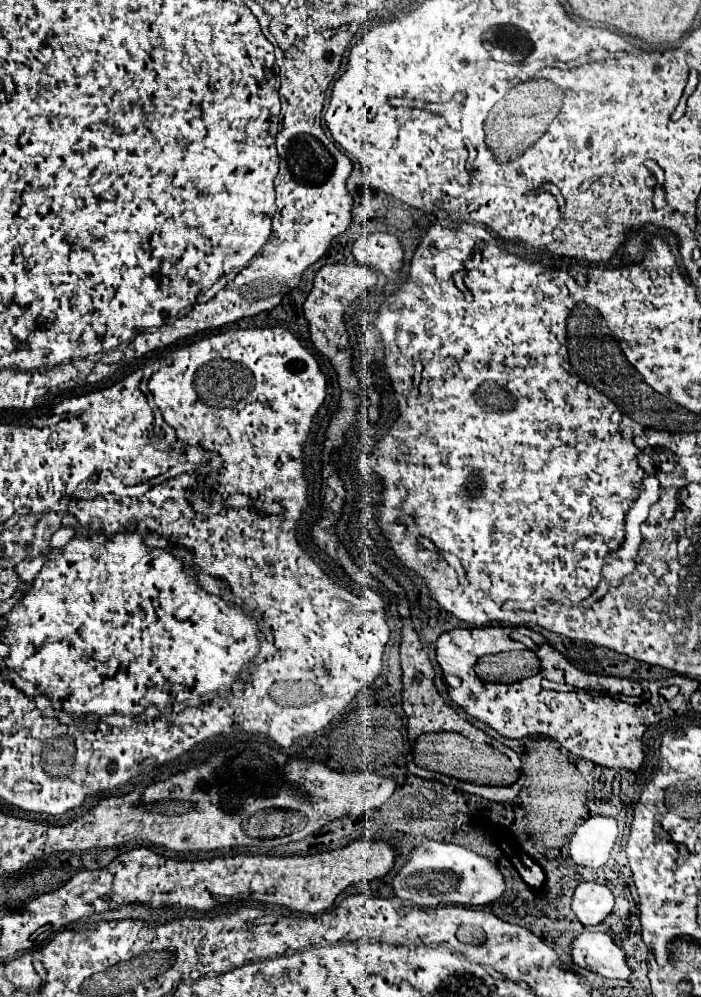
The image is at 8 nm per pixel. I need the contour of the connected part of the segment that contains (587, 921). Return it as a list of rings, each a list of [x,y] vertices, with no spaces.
[[[583,882],[575,888],[571,910],[579,918],[583,926],[595,926],[603,922],[603,918],[613,908],[613,894],[607,886],[595,882]]]

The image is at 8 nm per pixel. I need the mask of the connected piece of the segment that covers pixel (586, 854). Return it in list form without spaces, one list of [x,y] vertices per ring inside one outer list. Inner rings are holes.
[[[607,816],[587,818],[567,842],[571,860],[585,868],[601,868],[617,840],[617,820]]]

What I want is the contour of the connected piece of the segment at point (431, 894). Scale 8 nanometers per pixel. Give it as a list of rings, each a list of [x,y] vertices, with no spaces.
[[[423,840],[417,848],[413,848],[405,866],[401,868],[401,872],[395,874],[389,886],[397,898],[417,908],[443,904],[481,906],[497,900],[505,892],[503,874],[495,864],[467,848],[435,840]]]

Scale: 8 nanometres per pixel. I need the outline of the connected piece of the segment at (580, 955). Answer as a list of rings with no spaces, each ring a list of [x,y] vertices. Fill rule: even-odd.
[[[585,930],[577,934],[571,942],[571,960],[579,968],[597,972],[605,978],[629,978],[631,974],[625,952],[603,932]]]

